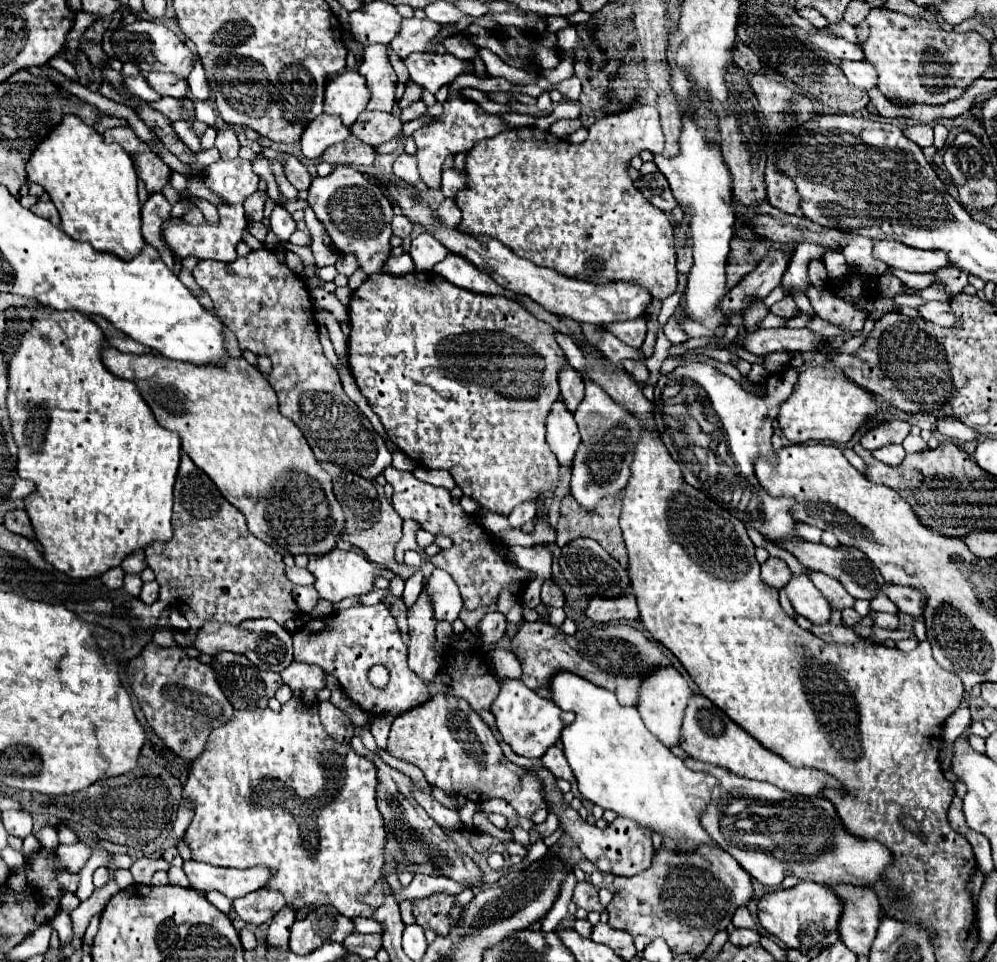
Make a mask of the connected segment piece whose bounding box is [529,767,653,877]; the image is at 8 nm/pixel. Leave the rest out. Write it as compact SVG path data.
M531 767L529 771L531 771L531 775L537 775L537 779L541 779L541 785L543 785L543 791L545 791L547 809L559 817L559 823L563 827L563 833L567 837L571 837L571 841L581 849L581 853L591 863L595 863L599 867L599 871L607 871L607 873L613 873L613 875L631 877L631 875L635 875L635 873L639 873L639 871L643 871L645 867L651 865L653 845L651 845L651 831L649 829L641 827L633 819L625 819L625 817L617 817L613 823L607 825L607 829L599 829L595 825L587 823L585 819L581 819L579 813L569 803L565 803L563 793L557 787L555 777L553 777L553 773L549 769Z

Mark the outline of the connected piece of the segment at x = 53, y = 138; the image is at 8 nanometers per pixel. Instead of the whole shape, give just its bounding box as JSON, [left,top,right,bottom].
[27,115,145,261]

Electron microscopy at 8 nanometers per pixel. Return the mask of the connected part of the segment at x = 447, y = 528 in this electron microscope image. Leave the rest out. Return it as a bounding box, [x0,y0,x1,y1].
[383,467,527,609]

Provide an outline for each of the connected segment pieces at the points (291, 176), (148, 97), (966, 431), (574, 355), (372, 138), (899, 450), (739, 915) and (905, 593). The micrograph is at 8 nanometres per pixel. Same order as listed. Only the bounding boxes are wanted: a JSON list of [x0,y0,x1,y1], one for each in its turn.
[[263,149,311,191],[123,75,161,102],[937,419,979,441],[555,333,585,371],[351,111,403,147],[873,445,905,467],[733,907,755,929],[881,583,925,617]]

